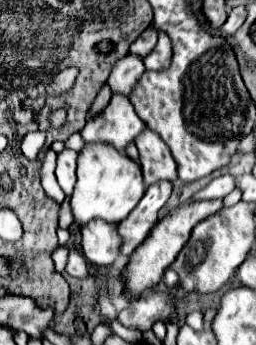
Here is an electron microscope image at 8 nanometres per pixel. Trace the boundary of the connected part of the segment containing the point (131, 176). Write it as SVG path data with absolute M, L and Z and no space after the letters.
M87 144L79 152L79 168L77 168L77 184L71 194L71 212L79 226L101 218L109 224L117 224L129 216L129 212L139 204L145 194L145 184L141 176L141 168L137 162L119 154L109 144Z

